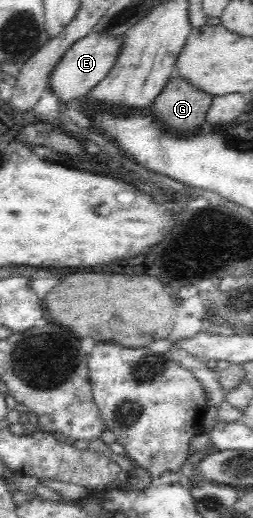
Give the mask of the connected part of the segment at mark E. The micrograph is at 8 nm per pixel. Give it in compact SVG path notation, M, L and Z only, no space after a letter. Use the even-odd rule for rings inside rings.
M91 32L83 39L73 43L67 51L61 55L61 59L57 61L57 65L53 67L51 75L49 75L48 85L49 89L59 99L59 102L69 103L75 101L79 97L83 97L86 93L95 87L115 65L117 55L119 55L119 47L121 47L123 37L115 38L105 32Z

